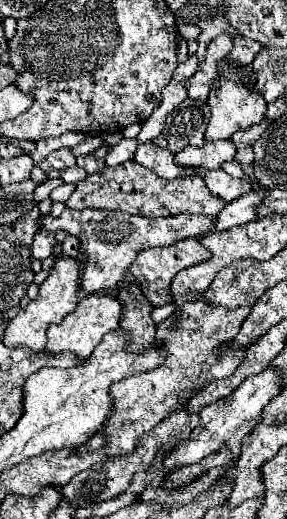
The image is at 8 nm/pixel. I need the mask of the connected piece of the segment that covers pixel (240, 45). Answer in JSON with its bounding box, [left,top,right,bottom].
[230,37,262,65]

